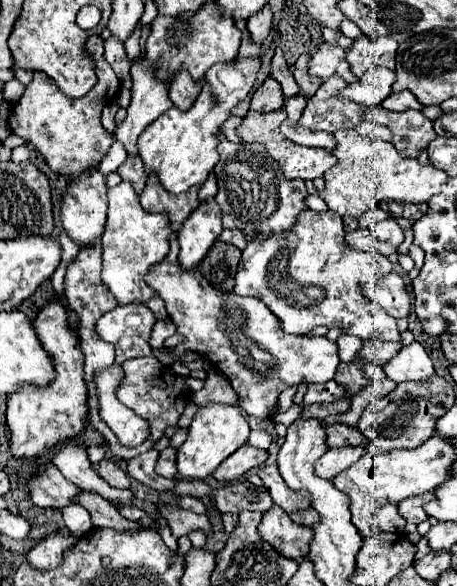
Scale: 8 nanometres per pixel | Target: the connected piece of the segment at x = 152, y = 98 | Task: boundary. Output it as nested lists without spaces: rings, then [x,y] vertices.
[[[144,55],[136,65],[132,65],[132,103],[128,107],[128,117],[120,123],[116,129],[116,139],[124,145],[128,155],[136,157],[138,147],[136,139],[138,135],[156,121],[162,113],[174,107],[174,103],[168,99],[166,87],[162,87],[154,75],[150,75],[150,65],[144,61]]]

